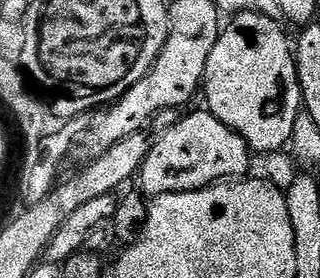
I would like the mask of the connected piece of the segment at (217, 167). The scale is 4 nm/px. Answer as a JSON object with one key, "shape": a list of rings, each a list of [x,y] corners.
{"shape":[[[210,111],[191,113],[171,125],[153,141],[148,157],[137,174],[138,188],[148,198],[163,193],[197,191],[210,185],[226,183],[232,179],[243,179],[250,174],[253,150]]]}

